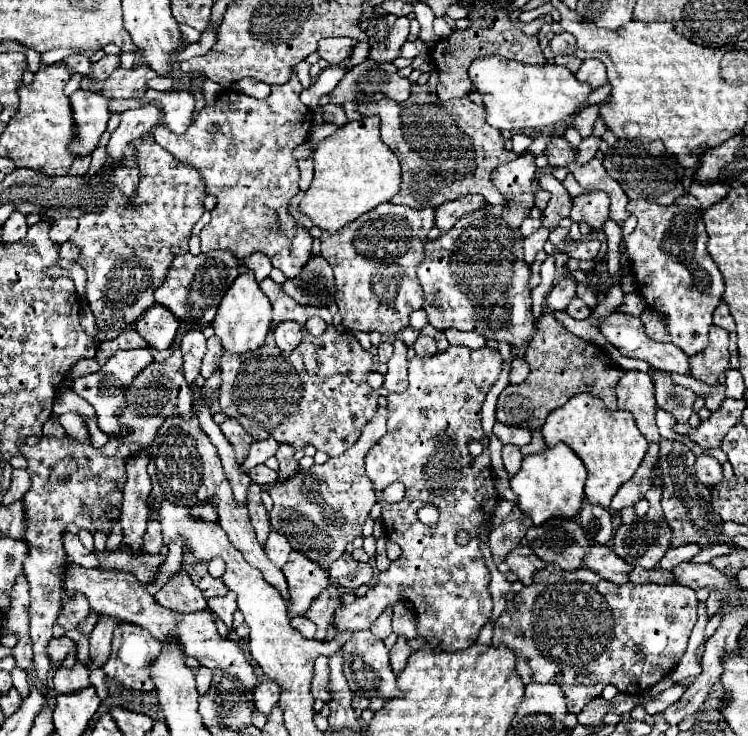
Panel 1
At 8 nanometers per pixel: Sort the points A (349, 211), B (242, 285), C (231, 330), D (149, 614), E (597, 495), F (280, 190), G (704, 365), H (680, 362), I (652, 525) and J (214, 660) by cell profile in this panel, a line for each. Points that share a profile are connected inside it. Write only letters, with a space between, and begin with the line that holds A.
A
B C
D J
E
F
G
H
I

